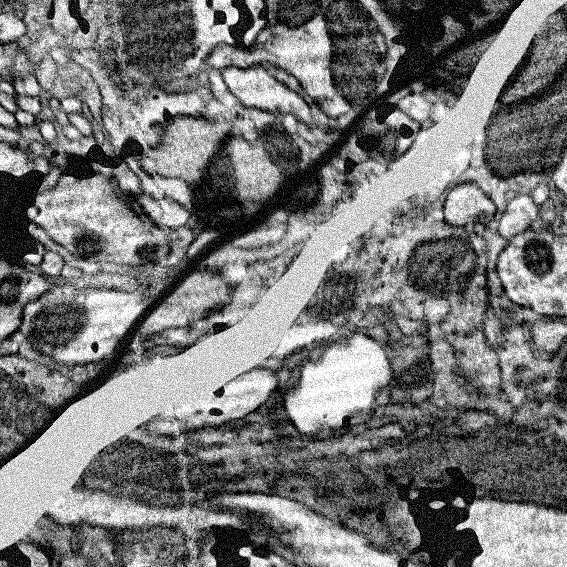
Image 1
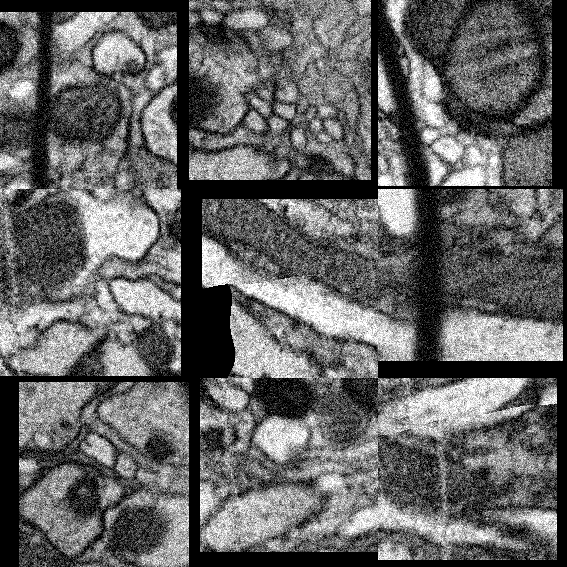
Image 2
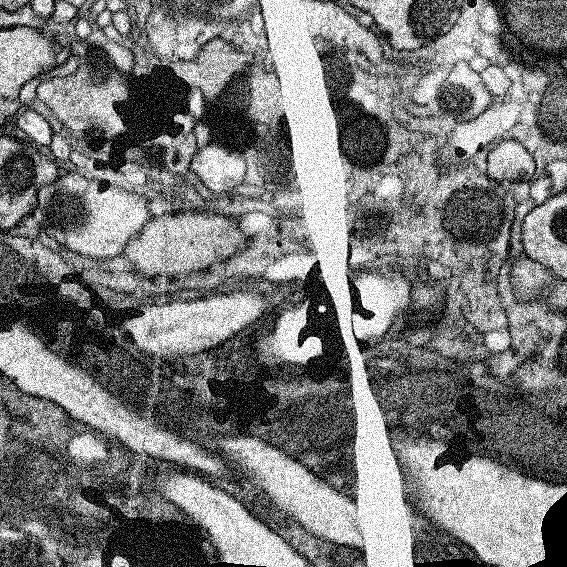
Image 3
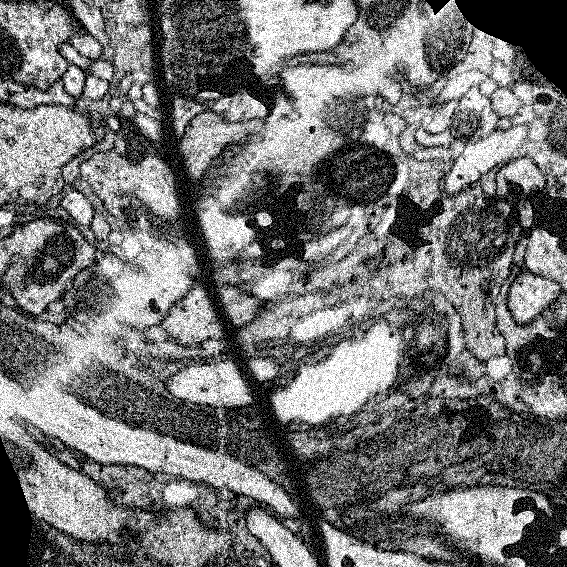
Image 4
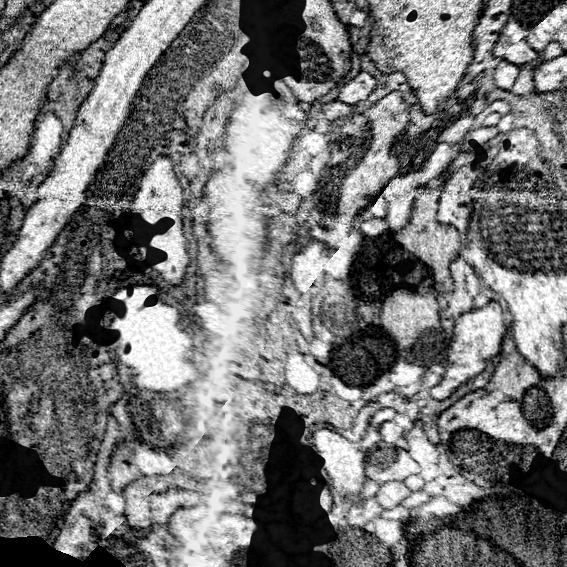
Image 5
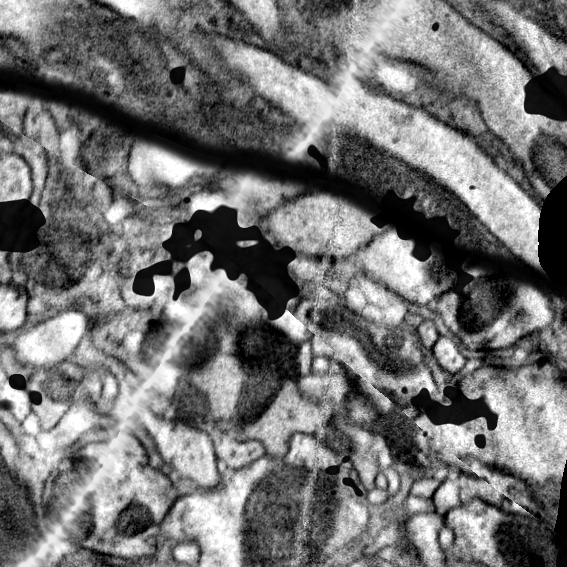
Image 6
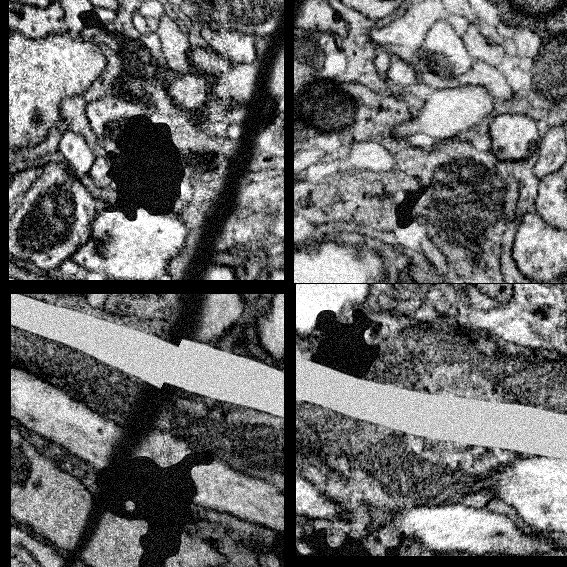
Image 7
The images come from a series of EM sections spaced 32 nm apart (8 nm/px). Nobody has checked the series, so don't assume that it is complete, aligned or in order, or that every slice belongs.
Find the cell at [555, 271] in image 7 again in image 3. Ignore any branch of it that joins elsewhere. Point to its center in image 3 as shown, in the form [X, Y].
[527, 276]

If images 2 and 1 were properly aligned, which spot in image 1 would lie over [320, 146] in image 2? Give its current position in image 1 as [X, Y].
[72, 143]

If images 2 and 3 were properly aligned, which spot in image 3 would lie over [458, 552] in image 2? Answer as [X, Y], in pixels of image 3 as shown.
[151, 461]

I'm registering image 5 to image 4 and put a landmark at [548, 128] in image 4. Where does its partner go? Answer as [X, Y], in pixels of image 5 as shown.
[358, 527]

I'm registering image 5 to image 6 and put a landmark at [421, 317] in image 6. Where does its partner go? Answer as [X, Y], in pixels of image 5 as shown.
[318, 116]

